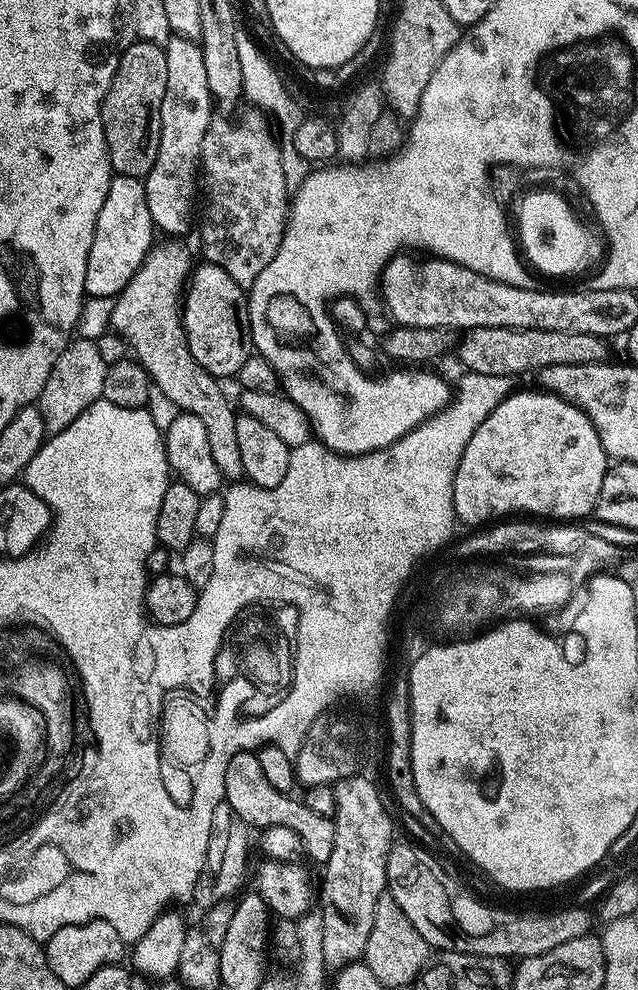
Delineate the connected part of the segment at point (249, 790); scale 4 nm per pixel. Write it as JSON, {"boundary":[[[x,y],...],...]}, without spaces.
{"boundary":[[[255,751],[239,752],[230,758],[226,766],[226,778],[224,779],[224,798],[238,818],[252,830],[263,830],[270,826],[286,826],[294,830],[302,846],[305,857],[313,860],[317,866],[327,864],[330,858],[330,850],[334,850],[334,826],[335,819],[331,816],[319,816],[304,805],[303,799],[295,795],[275,789],[266,778],[261,763]]]}

